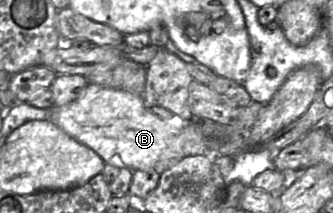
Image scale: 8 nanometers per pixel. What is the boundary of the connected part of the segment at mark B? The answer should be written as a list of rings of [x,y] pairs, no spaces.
[[[88,84],[74,101],[52,107],[50,121],[55,123],[69,136],[96,152],[105,164],[129,168],[132,171],[154,169],[159,173],[187,156],[205,154],[199,129],[188,125],[177,115],[162,119],[146,107],[142,96],[97,84]]]

